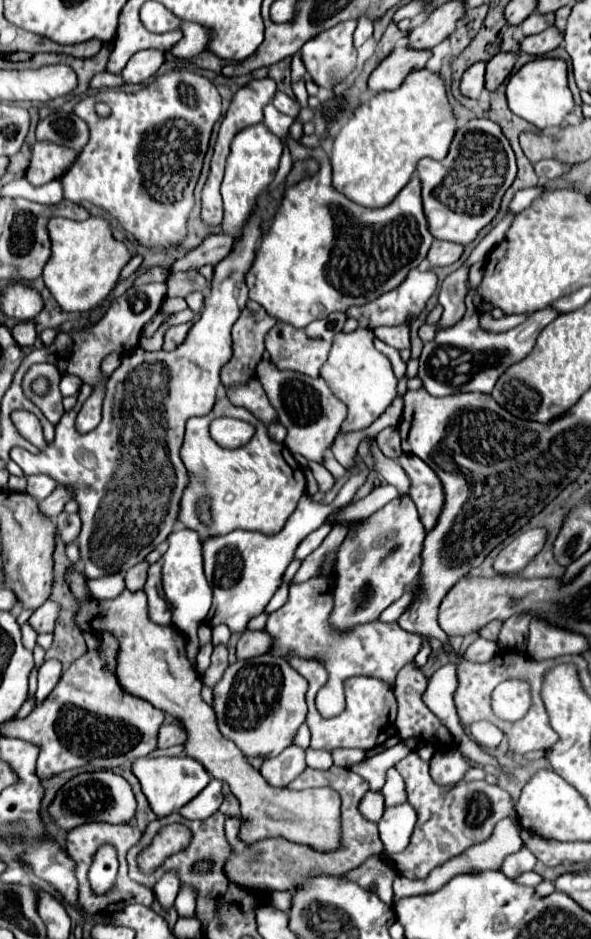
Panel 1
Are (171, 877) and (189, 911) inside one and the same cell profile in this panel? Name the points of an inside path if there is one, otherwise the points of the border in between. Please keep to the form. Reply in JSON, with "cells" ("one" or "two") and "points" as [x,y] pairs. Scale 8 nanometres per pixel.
{"cells":"two","points":[[173,908],[173,905],[175,904],[175,899],[177,898],[177,895],[179,894],[182,885]]}

